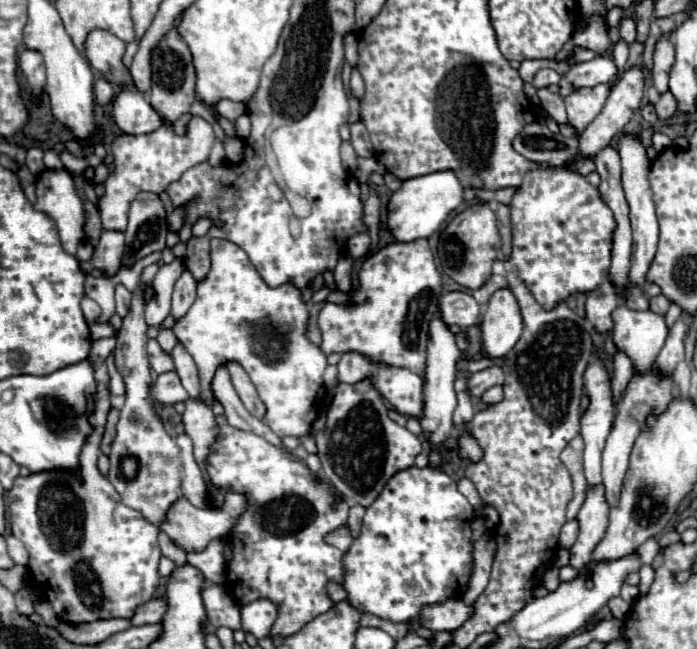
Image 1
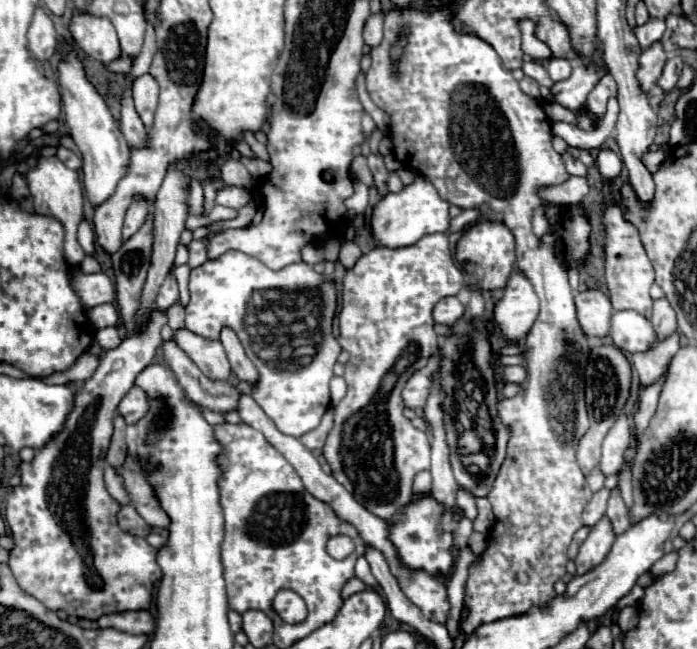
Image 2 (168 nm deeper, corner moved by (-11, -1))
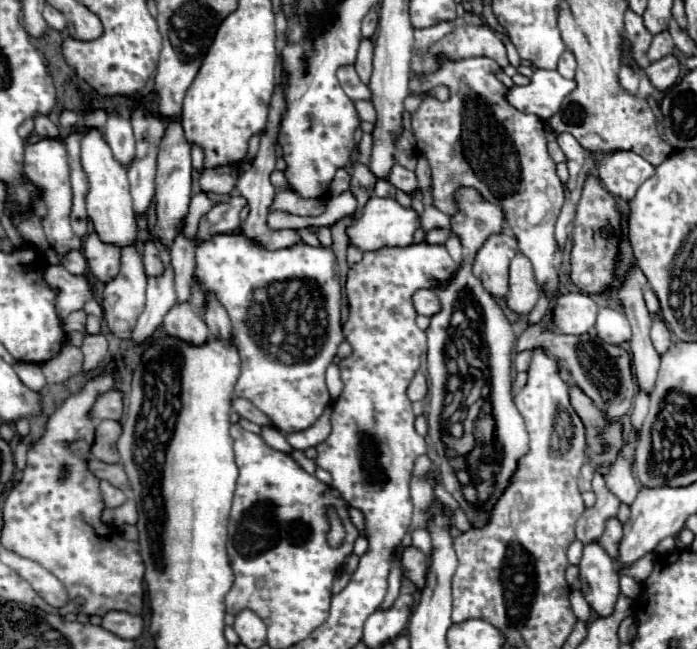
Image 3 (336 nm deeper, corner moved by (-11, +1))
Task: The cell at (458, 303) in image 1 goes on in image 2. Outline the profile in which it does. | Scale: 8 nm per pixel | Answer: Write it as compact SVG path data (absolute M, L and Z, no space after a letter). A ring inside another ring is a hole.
M445 297L435 305L433 309L433 319L443 325L453 325L461 315L465 313L465 305L457 297Z

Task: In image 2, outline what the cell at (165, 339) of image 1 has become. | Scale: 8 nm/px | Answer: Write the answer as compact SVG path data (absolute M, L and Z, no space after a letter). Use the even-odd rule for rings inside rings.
M179 301L175 305L171 305L171 309L167 309L167 317L169 317L169 327L173 331L181 329L185 325L185 309L183 309L183 305Z

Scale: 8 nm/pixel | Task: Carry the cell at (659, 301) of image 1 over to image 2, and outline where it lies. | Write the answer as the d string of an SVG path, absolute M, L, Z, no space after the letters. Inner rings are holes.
M657 299L653 303L653 317L651 317L655 335L659 337L659 341L667 339L669 335L673 335L677 331L677 317L675 311L671 309L667 299Z

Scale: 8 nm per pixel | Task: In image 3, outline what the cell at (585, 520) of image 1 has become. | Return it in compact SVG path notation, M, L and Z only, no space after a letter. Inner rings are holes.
M599 541L587 543L583 547L583 557L579 563L581 591L595 613L601 617L611 615L615 601L619 597L619 575L609 553Z

